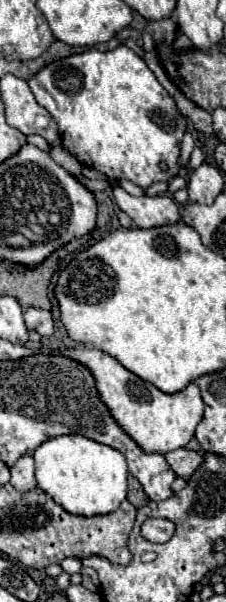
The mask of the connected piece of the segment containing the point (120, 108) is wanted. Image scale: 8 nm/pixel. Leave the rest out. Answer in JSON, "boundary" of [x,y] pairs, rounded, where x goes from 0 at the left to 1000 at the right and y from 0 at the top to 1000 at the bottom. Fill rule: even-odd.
{"boundary":[[[553,75],[500,85],[376,85],[190,111],[128,135],[128,145],[261,208],[279,244],[332,257],[376,277],[412,277],[491,297],[571,297],[615,311],[659,311],[695,301],[748,301],[792,287],[792,241],[827,218],[827,194],[783,181],[765,161],[721,148],[642,101]],[[704,271],[739,271],[748,284],[712,284]]]}

